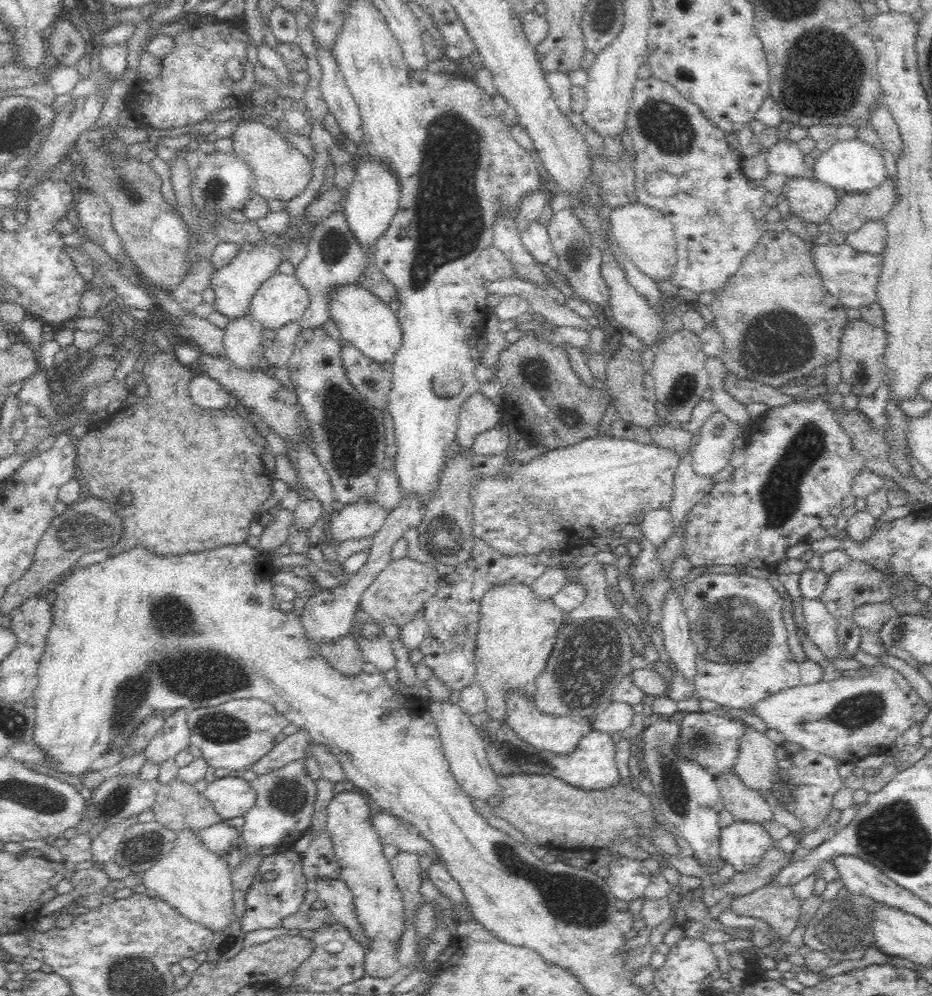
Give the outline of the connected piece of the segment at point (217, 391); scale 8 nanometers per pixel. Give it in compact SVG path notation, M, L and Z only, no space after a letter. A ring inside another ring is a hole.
M204 374L190 381L189 395L196 405L206 410L222 410L233 405L231 394L218 381Z

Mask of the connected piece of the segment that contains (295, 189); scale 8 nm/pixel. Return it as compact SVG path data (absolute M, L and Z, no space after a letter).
M244 120L231 131L234 152L250 167L253 192L266 200L288 202L296 198L310 182L312 166L304 154L285 139L285 135L260 122Z

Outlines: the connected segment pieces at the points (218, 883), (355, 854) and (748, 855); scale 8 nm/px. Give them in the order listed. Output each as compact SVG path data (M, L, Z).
M184 828L183 831L180 831L177 834L172 851L146 870L142 875L142 882L146 888L150 888L150 890L156 892L156 897L164 899L182 916L188 918L189 921L198 922L216 932L222 930L227 924L230 924L233 917L231 872L228 869L227 862L222 860L219 854L210 851L197 834L198 832L190 828Z
M340 791L327 806L327 830L339 866L338 878L349 888L358 922L369 938L363 964L365 976L384 979L391 978L400 968L398 950L404 934L404 903L370 816L372 811L363 793Z
M736 821L720 832L720 857L738 873L756 866L771 846L771 836L758 822Z

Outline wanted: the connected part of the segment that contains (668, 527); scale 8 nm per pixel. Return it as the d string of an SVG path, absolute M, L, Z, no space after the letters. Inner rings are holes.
M662 508L656 510L648 510L643 514L643 518L640 522L643 536L648 539L648 542L660 550L672 534L674 534L674 528L672 517L669 509Z

